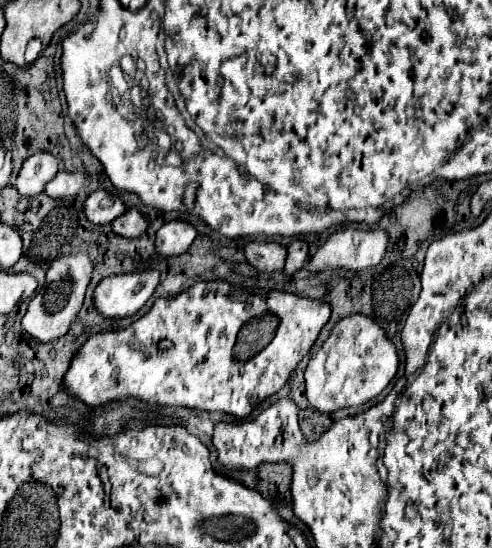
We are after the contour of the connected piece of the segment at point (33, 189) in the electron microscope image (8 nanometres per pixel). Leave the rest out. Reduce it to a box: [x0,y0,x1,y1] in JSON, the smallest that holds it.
[16,150,60,196]

